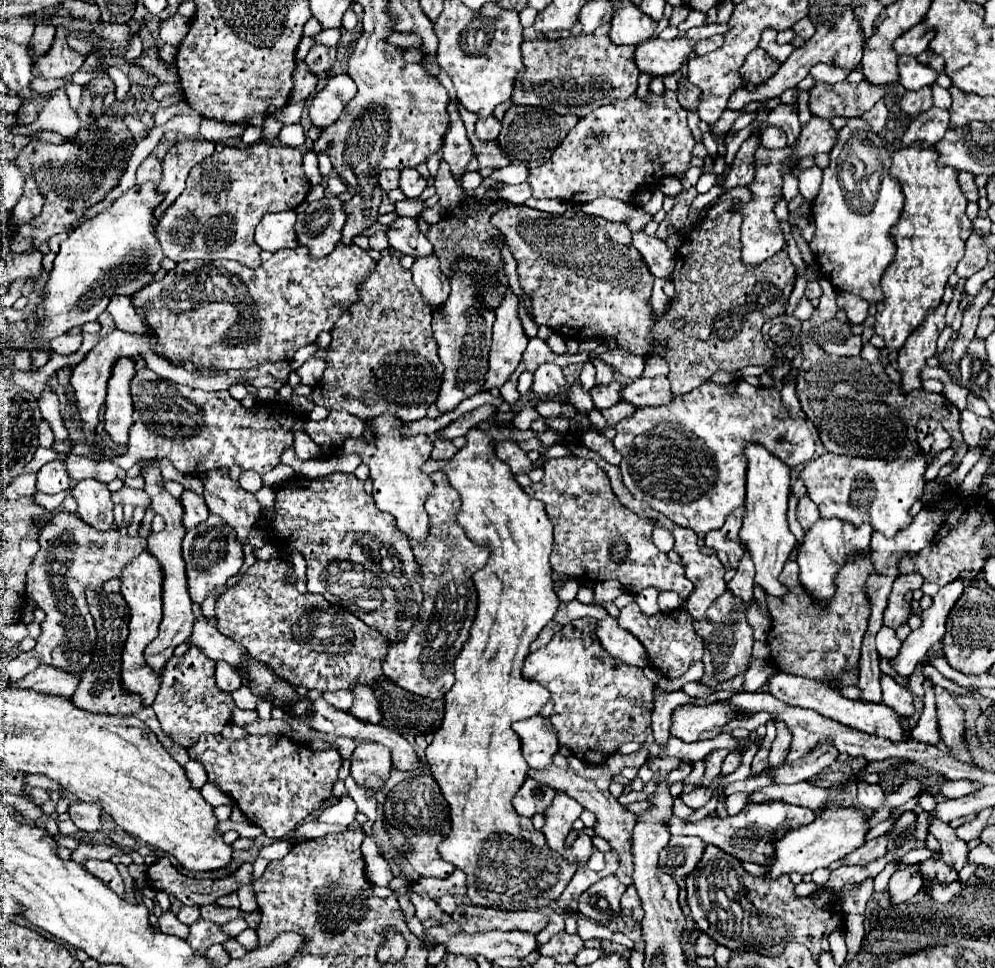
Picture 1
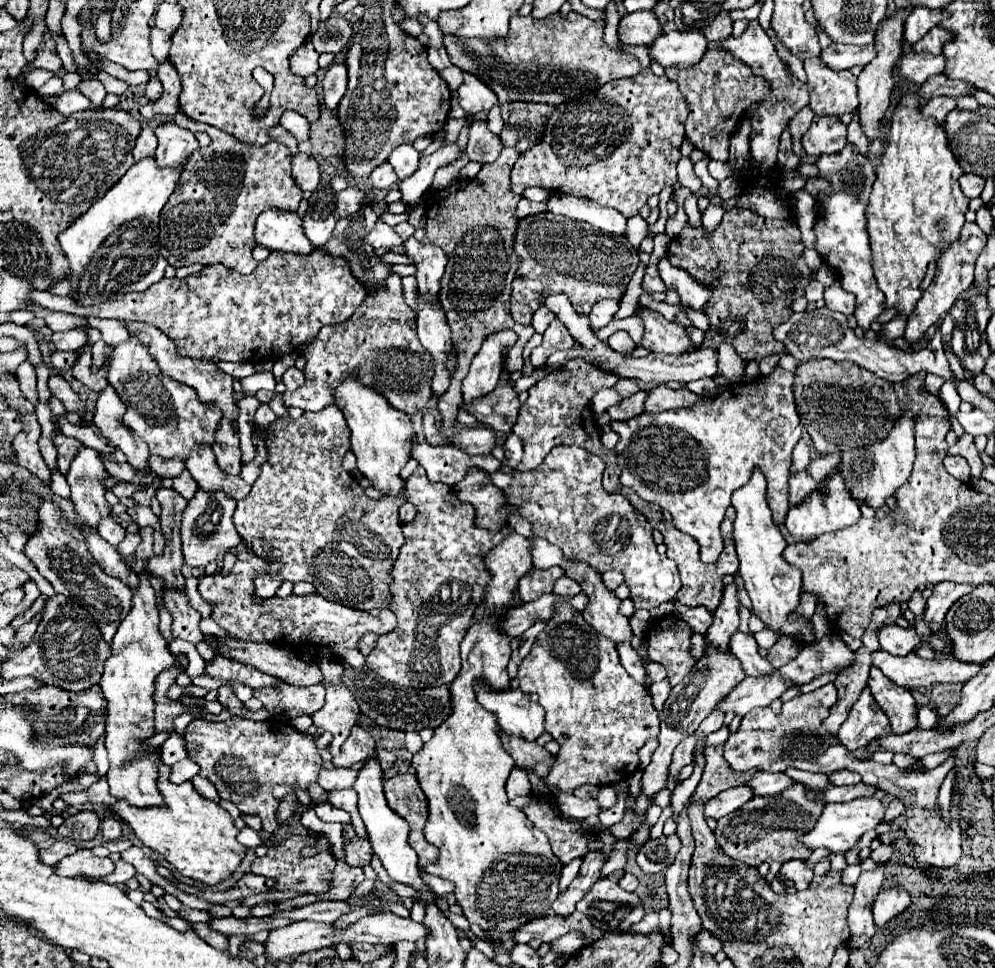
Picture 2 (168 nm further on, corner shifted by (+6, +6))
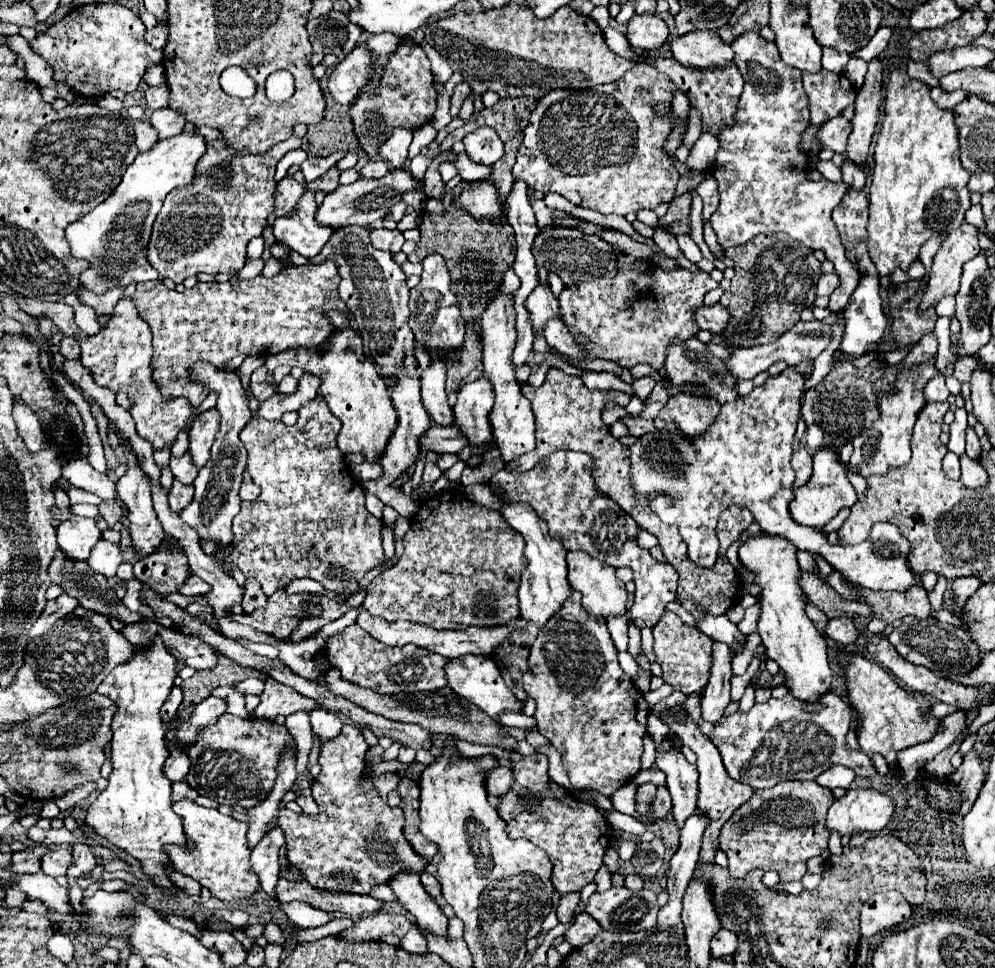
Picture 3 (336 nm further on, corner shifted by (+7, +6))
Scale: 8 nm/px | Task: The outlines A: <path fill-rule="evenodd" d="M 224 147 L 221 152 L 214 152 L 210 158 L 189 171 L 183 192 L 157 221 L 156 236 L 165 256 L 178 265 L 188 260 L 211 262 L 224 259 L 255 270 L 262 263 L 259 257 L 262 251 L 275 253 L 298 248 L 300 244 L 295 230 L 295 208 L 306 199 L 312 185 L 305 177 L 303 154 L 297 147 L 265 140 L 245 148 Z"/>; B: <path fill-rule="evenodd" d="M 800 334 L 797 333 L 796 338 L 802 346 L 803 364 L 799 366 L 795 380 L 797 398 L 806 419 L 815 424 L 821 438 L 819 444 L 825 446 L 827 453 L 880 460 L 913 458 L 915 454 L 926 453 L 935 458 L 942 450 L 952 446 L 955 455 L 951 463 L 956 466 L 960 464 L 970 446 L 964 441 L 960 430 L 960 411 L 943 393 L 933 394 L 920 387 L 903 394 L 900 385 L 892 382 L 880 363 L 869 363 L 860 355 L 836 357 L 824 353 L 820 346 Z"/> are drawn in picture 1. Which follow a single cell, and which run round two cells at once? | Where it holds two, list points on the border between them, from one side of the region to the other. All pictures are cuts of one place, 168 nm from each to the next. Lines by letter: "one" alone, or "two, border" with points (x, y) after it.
A: two, border (294, 210), (268, 212), (258, 222), (253, 238), (262, 250)
B: two, border (952, 445), (952, 437), (936, 419), (923, 417), (915, 426), (916, 442), (922, 452)

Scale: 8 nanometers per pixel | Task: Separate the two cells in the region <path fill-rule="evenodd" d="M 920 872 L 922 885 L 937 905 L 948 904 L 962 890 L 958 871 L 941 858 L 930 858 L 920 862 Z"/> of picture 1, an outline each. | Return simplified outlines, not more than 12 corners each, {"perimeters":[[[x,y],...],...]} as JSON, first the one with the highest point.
{"perimeters":[[[941,858],[920,862],[928,879],[950,884],[958,871]],[[922,876],[922,885],[937,905],[953,901],[962,890],[959,881],[950,884]]]}

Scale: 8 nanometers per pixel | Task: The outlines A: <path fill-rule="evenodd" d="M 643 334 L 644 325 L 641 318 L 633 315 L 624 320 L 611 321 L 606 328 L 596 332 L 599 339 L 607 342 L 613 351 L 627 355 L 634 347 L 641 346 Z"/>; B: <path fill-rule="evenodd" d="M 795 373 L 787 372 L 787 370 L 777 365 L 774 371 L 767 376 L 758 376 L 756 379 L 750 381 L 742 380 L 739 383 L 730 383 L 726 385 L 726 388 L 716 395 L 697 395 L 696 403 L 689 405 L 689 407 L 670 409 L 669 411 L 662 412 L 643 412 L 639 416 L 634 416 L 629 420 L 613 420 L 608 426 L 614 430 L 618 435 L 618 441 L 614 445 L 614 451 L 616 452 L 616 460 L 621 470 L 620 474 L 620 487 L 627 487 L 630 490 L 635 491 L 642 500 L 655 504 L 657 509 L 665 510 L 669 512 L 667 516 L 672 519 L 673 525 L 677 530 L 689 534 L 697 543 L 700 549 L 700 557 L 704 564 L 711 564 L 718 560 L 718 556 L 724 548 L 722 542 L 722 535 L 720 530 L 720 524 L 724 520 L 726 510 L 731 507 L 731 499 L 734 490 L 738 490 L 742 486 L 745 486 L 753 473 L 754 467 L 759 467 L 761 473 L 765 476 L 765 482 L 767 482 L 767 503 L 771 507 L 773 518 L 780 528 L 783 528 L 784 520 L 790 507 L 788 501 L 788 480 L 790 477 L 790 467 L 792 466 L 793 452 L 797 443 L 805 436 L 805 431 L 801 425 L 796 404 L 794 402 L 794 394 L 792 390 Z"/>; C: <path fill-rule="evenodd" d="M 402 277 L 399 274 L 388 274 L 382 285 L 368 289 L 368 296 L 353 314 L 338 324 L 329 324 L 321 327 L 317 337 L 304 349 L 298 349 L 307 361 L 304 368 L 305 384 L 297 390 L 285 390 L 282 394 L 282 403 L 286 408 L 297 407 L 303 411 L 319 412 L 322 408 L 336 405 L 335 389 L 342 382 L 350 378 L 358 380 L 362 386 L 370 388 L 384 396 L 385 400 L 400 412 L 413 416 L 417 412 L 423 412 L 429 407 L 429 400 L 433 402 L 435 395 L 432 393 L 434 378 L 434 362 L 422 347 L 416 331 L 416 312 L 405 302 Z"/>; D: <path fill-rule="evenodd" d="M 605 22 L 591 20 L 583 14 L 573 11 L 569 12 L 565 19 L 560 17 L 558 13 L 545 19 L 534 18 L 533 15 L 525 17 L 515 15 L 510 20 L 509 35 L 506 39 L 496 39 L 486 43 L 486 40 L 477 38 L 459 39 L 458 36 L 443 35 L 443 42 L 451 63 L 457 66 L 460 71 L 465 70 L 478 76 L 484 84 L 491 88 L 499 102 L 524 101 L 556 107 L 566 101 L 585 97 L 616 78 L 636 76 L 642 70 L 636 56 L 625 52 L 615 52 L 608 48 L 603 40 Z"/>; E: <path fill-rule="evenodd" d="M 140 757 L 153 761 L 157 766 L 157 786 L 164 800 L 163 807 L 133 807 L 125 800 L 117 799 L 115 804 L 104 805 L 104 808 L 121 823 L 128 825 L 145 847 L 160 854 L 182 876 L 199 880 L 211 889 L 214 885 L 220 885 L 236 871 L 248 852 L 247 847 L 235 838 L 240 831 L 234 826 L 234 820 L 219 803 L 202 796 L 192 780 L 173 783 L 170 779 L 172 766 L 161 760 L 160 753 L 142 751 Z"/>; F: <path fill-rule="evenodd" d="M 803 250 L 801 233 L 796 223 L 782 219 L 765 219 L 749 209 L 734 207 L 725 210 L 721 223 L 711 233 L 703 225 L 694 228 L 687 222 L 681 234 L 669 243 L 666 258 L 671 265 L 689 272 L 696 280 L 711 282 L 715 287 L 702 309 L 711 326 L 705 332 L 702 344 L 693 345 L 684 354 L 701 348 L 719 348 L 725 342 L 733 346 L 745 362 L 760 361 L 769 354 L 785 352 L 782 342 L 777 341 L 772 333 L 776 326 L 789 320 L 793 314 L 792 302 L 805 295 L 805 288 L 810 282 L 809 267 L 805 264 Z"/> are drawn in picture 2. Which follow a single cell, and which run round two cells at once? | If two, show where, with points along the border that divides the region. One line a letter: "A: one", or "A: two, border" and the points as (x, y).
A: two, border (607, 341), (615, 331), (624, 330), (629, 335), (634, 346)
B: one
C: one
D: one
E: one
F: one

